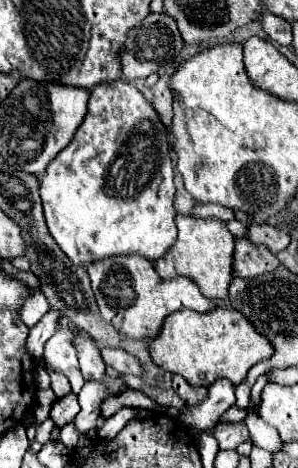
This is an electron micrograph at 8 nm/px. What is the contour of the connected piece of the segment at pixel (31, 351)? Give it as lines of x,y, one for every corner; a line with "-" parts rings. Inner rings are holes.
48,310
48,312
40,318
40,322
38,322
34,328
30,328
28,338
26,338
26,354
28,354
32,360
38,360
38,358
42,356
44,342
56,332
58,318
60,318
60,312

